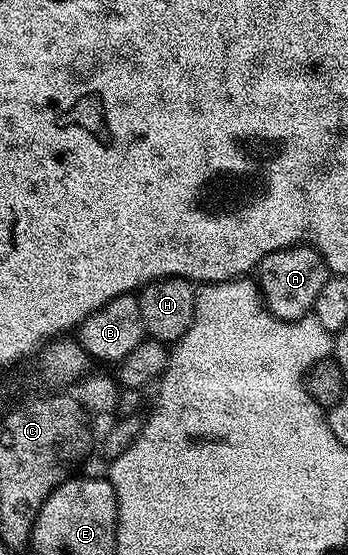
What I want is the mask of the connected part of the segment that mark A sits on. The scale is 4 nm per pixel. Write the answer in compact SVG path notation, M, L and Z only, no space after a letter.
M295 244L292 248L276 250L260 261L256 269L256 283L270 315L278 320L299 320L313 313L316 297L320 295L320 290L324 290L324 282L328 282L331 275L326 267L326 259L317 250L304 244Z

